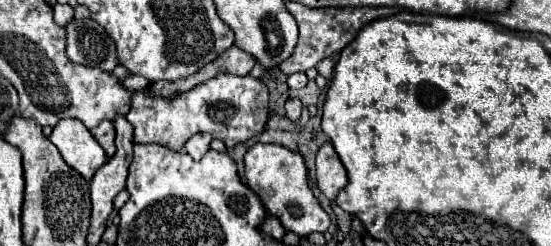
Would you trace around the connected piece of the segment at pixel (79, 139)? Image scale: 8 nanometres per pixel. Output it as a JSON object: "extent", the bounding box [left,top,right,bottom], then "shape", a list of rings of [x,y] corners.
{"extent":[50,118,108,180],"shape":[[[64,118],[54,126],[50,142],[60,150],[66,164],[86,180],[92,180],[94,172],[108,160],[90,130],[72,118]]]}

